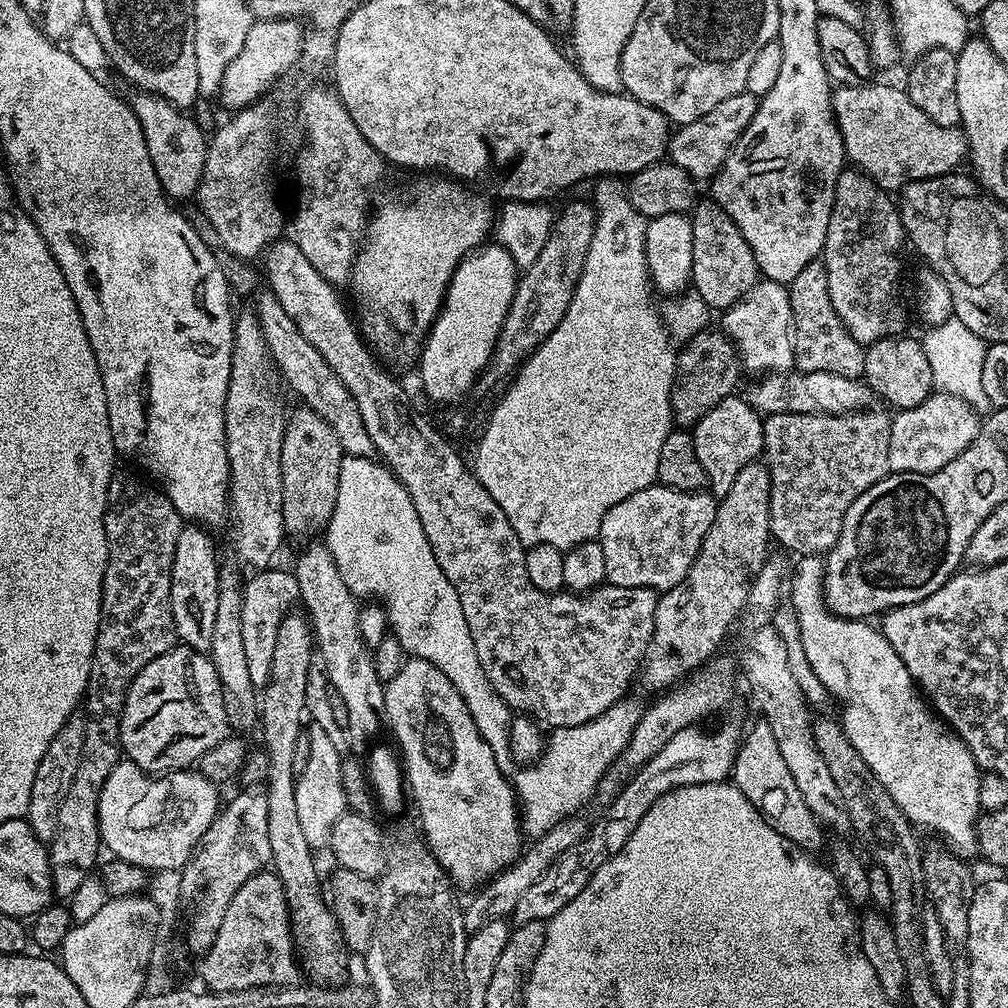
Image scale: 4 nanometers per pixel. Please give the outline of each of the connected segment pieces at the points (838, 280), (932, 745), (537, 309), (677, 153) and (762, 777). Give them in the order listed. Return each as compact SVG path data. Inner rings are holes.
M845 167L834 190L834 206L830 226L826 226L826 242L822 259L826 266L826 282L830 282L830 302L838 310L838 318L861 346L878 342L887 336L898 336L908 324L908 312L900 297L900 251L906 248L904 227L897 201L878 187L869 176L855 167Z
M802 556L795 561L796 573L790 576L792 602L790 608L797 614L806 659L825 687L829 697L848 700L848 726L843 729L846 738L862 754L862 762L886 786L890 798L902 810L902 814L917 829L937 832L944 836L943 843L961 858L976 856L976 821L981 815L979 786L982 770L960 737L936 715L927 699L914 687L912 676L906 670L902 658L894 654L894 646L886 642L879 627L862 620L847 620L835 616L824 605L824 560L820 556Z
M576 200L568 203L561 212L557 213L553 221L552 232L548 236L546 246L542 246L542 254L534 258L529 268L523 269L522 275L517 279L514 298L510 310L502 322L502 330L496 339L496 349L492 351L490 372L496 376L511 377L519 369L521 363L536 351L538 345L555 330L569 308L570 298L576 288L577 278L584 265L586 254L589 252L590 241L596 225L595 207L588 201Z
M745 90L734 94L734 98L726 98L723 102L718 102L718 106L714 106L714 110L710 110L710 114L702 114L702 118L677 127L670 140L671 163L677 164L682 170L686 170L688 175L697 182L711 181L712 177L720 171L720 168L726 162L726 158L732 152L732 147L736 145L738 138L746 130L746 126L750 126L750 122L756 113L757 103L757 97L750 95Z
M763 718L757 719L757 724L749 732L747 729L743 733L740 748L736 751L731 779L736 788L742 790L745 798L763 814L764 821L775 832L809 854L816 854L823 846L825 829L817 822L815 814L806 804L806 798L798 790L798 785L778 750L777 739Z

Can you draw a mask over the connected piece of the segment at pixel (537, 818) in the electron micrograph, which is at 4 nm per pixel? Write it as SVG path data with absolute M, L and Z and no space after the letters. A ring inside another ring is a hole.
M632 698L618 701L610 710L606 710L598 718L586 722L582 726L570 726L569 728L555 729L547 737L544 751L531 766L524 766L517 776L514 776L514 787L519 803L522 805L522 828L529 837L535 838L554 830L558 822L575 817L576 812L588 799L597 795L600 782L608 773L609 768L615 764L616 759L622 754L622 750L630 742L632 731L642 713L641 706L635 704Z

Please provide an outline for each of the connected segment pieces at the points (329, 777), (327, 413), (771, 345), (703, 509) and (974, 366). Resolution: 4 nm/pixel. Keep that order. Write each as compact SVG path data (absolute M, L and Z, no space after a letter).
M313 723L306 732L308 745L310 746L310 758L306 758L306 766L299 769L296 777L296 789L294 790L294 806L298 810L298 823L302 826L302 834L306 836L306 842L313 846L319 844L327 845L332 838L332 828L342 818L348 808L346 794L342 790L342 772L340 762L342 759L342 750L330 742L326 730L322 726Z
M263 290L256 296L254 311L260 319L260 329L266 338L268 353L276 363L276 371L282 377L285 385L289 384L298 395L301 396L303 403L318 418L326 418L330 430L334 430L334 435L342 446L342 450L349 456L371 457L374 447L370 440L370 434L366 434L366 426L362 426L362 414L358 414L358 406L354 403L354 398L346 386L332 370L326 366L326 360L306 338L302 338L302 332L298 326L294 326L294 320L286 310L282 310L282 302L278 302L276 295L271 290Z
M761 278L741 300L723 309L722 316L722 330L735 344L745 373L775 374L793 371L796 359L792 341L792 311L785 285Z
M657 482L651 488L638 490L638 494L630 494L630 498L622 498L622 502L610 506L610 510L604 512L598 537L602 554L606 557L607 583L655 588L660 594L678 586L678 582L688 577L690 566L702 546L702 538L706 538L706 530L710 530L710 522L714 522L717 503L717 497L711 491L679 492Z
M955 318L935 324L927 331L928 333L922 336L922 343L926 350L926 359L930 362L933 385L939 391L949 392L962 398L971 408L987 409L989 403L986 398L986 390L982 390L982 362L986 341L978 338L978 334L974 334L974 330L962 326L962 322Z

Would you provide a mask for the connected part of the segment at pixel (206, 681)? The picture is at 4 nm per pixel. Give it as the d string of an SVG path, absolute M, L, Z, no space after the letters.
M176 646L173 647L172 651L162 654L158 658L154 658L154 662L146 665L132 679L132 684L128 688L128 693L124 699L124 708L120 711L120 750L127 759L136 763L144 772L149 774L175 772L176 769L187 769L189 766L195 765L204 757L206 750L218 746L218 742L222 742L229 735L228 728L230 729L230 721L228 719L228 709L224 707L224 692L220 688L220 679L211 659L205 653L195 652L190 647Z

